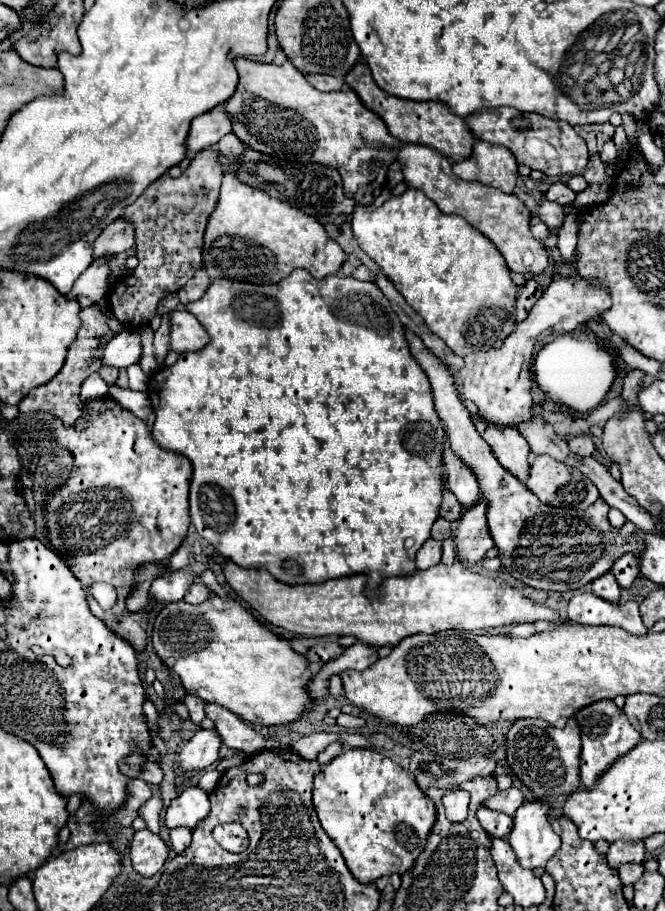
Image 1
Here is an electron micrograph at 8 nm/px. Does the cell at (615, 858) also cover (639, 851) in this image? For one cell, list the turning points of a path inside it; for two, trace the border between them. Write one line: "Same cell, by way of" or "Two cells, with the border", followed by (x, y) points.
Same cell, by way of (627, 856)

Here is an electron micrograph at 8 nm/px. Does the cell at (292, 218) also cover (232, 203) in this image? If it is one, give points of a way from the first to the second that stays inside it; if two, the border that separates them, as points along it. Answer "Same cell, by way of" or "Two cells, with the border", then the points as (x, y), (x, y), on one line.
Same cell, by way of (260, 218)

